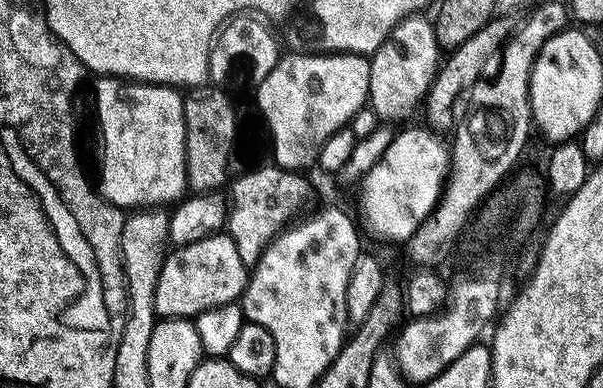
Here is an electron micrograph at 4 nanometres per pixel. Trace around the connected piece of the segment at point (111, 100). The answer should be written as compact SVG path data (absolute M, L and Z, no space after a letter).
M114 76L96 81L95 108L103 131L103 177L97 180L97 188L103 199L124 210L163 210L178 205L189 192L184 93Z

